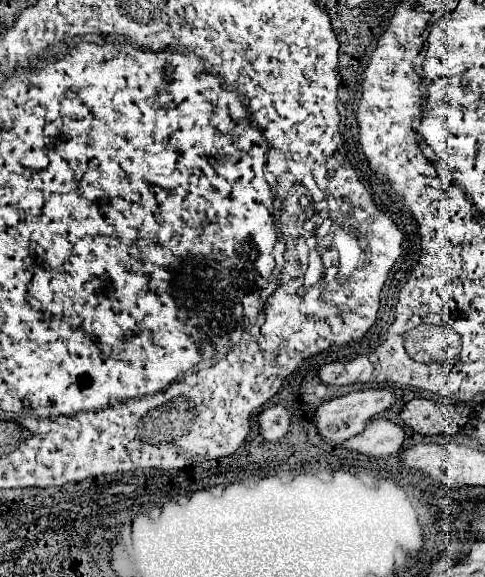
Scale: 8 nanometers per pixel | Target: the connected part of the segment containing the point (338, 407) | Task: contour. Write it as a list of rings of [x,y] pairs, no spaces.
[[[363,389],[363,391],[353,391],[349,395],[325,401],[317,407],[315,415],[313,415],[313,423],[317,433],[323,437],[323,441],[337,445],[343,443],[355,435],[359,435],[359,431],[363,431],[363,427],[367,425],[367,421],[375,415],[379,415],[381,411],[389,409],[389,405],[393,405],[395,397],[391,391],[387,389]]]

